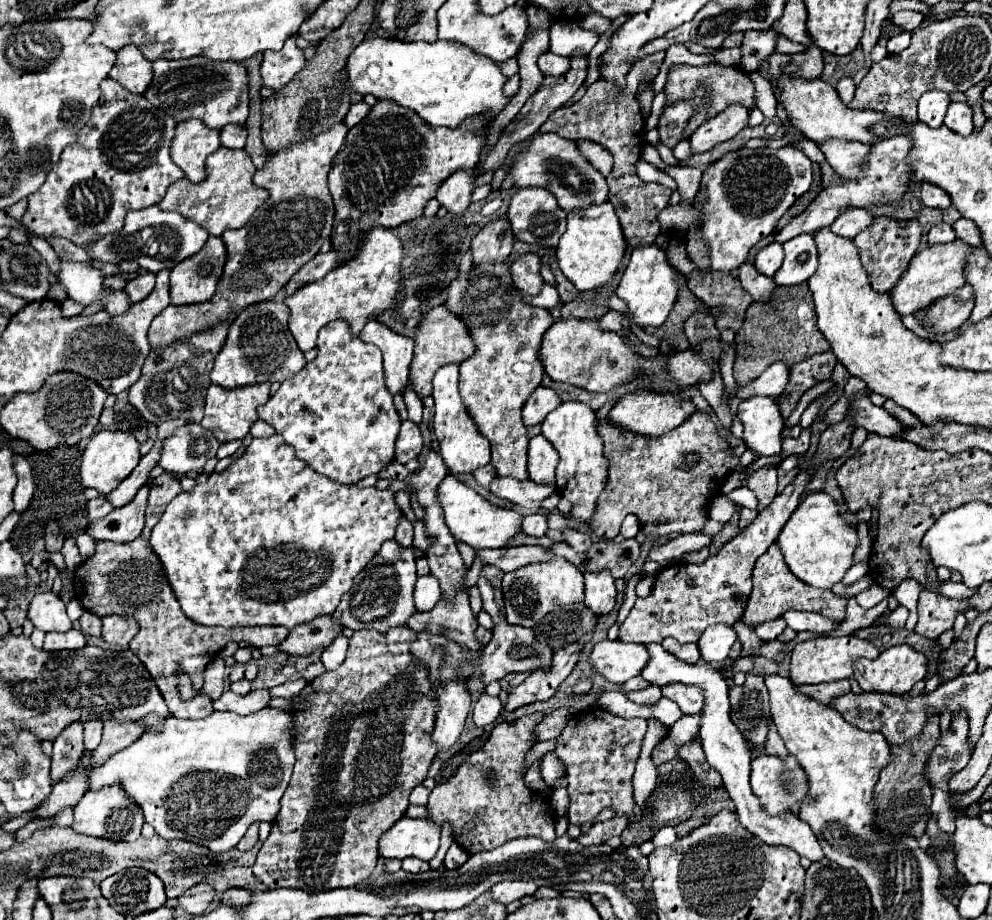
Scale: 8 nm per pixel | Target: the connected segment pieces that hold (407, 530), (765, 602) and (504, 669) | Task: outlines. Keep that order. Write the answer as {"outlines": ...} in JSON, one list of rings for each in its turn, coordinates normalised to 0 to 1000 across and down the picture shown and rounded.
{"outlines":[[[[409,563],[403,565],[397,587],[401,587],[401,591],[405,591],[405,593],[409,593],[409,596],[415,596],[415,570],[413,570]]],[[[778,591],[762,609],[758,633],[760,633],[760,641],[758,641],[758,646],[754,650],[754,659],[750,663],[750,676],[756,680],[764,680],[772,674],[782,674],[788,670],[788,665],[794,665],[794,663],[815,663],[815,665],[823,665],[823,667],[829,667],[839,674],[853,672],[853,650],[843,648],[839,641],[825,641],[821,637],[806,633],[796,622],[796,617],[794,617],[794,613],[782,591]]],[[[488,626],[482,628],[482,639],[484,639],[486,652],[488,652],[488,663],[496,670],[496,676],[498,676],[496,696],[490,700],[488,709],[484,711],[486,741],[494,743],[496,739],[506,739],[514,730],[540,730],[544,726],[554,726],[554,717],[558,713],[558,707],[538,698],[538,685],[526,683],[526,680],[518,680],[518,678],[510,676],[508,667],[504,665],[504,661],[498,654],[498,639]]]]}

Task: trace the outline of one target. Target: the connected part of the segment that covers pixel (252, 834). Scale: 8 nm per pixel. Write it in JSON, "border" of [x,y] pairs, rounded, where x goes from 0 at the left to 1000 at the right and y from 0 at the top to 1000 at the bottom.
{"border":[[[256,893],[252,900],[250,900],[250,904],[246,907],[246,911],[240,915],[240,924],[254,924],[256,920],[258,920],[258,915],[260,915],[260,893]]]}

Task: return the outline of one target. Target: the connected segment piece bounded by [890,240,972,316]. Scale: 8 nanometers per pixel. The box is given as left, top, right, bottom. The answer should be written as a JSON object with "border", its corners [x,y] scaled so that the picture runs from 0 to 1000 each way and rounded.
{"border":[[[962,261],[958,265],[946,265],[935,267],[927,276],[923,276],[911,300],[905,304],[905,309],[897,315],[899,330],[907,343],[919,341],[925,335],[933,335],[938,328],[946,326],[946,322],[954,322],[954,317],[962,317],[962,313],[970,313],[974,304],[970,304],[970,287],[974,287],[974,274],[978,274],[980,267],[972,265],[970,261]]]}

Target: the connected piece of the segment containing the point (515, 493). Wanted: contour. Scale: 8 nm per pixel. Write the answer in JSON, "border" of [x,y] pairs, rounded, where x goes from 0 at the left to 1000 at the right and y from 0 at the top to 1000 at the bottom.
{"border":[[[498,520],[494,524],[494,535],[502,541],[522,548],[528,554],[542,554],[546,543],[552,541],[560,530],[552,526],[540,526],[536,522],[518,522],[518,520]]]}

